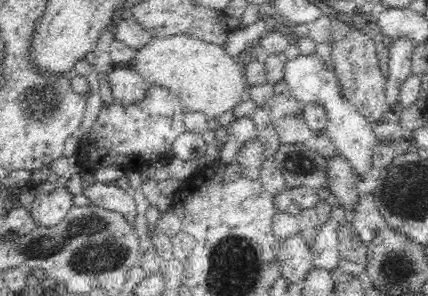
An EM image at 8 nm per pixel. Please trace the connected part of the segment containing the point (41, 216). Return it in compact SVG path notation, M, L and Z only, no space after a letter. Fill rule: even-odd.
M65 186L59 187L51 193L38 194L28 211L36 226L57 226L74 205L72 198Z

